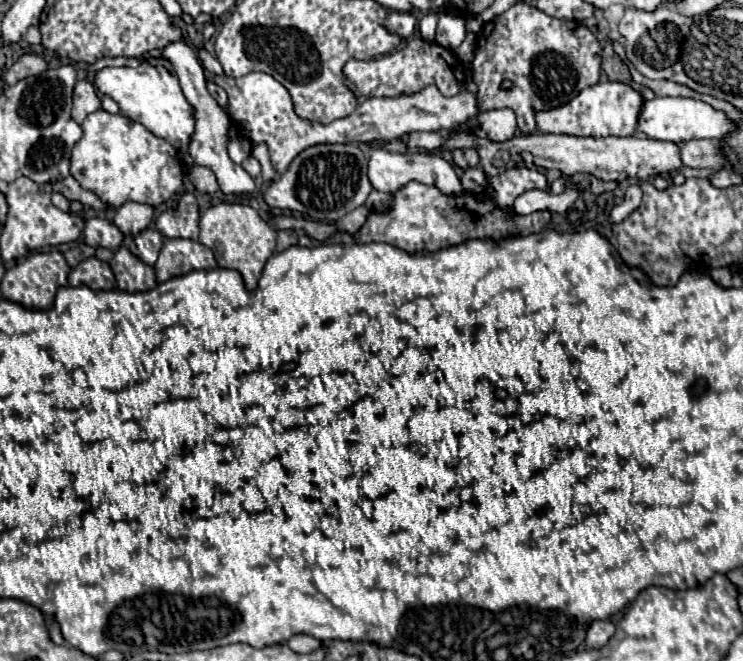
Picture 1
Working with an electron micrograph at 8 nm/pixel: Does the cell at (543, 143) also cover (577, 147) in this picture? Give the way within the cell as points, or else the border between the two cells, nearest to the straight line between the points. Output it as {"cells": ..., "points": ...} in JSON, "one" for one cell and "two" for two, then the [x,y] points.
{"cells":"one","points":[[571,144]]}

